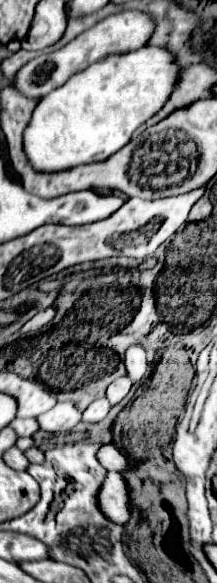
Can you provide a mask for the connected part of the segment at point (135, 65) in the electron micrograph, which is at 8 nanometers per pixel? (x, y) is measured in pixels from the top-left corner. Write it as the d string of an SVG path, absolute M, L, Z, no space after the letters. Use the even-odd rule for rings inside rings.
M141 47L89 65L37 103L23 135L25 157L41 173L105 161L131 139L141 123L163 107L177 79L175 57L163 47Z

